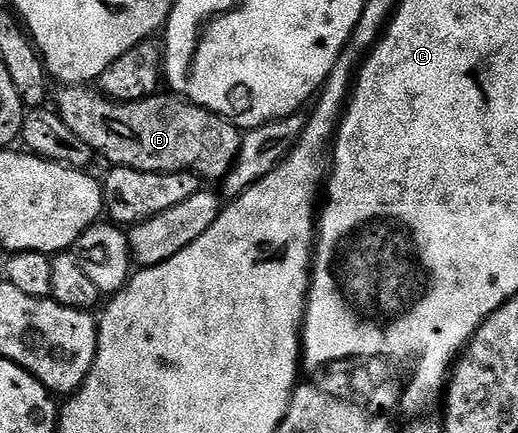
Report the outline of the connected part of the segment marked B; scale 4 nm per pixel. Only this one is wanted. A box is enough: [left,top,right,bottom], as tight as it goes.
[54,86,241,181]

